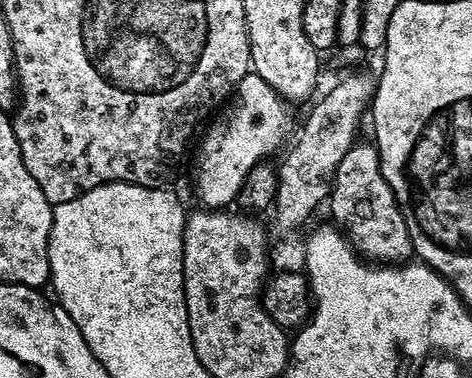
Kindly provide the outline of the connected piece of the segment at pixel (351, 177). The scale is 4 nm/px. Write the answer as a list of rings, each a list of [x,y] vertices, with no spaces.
[[[355,143],[336,167],[333,185],[330,189],[328,206],[333,224],[350,242],[355,253],[370,263],[380,265],[401,265],[415,256],[414,244],[408,231],[408,223],[384,179],[380,167],[378,147],[373,143]]]

